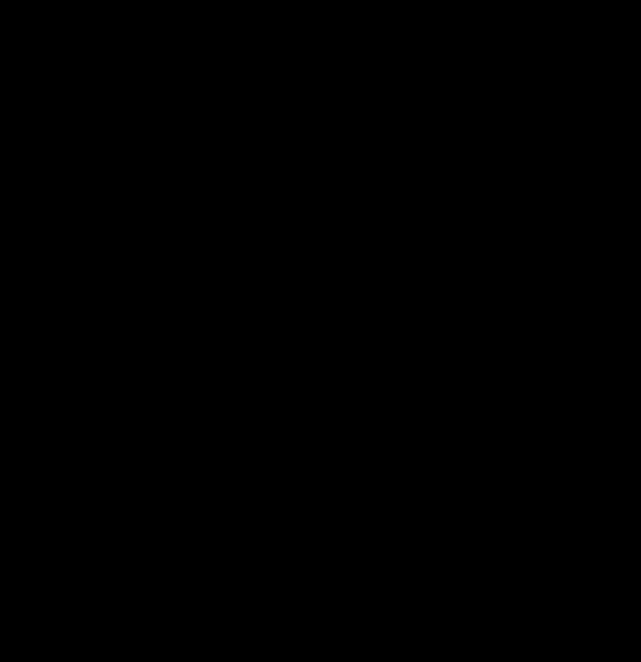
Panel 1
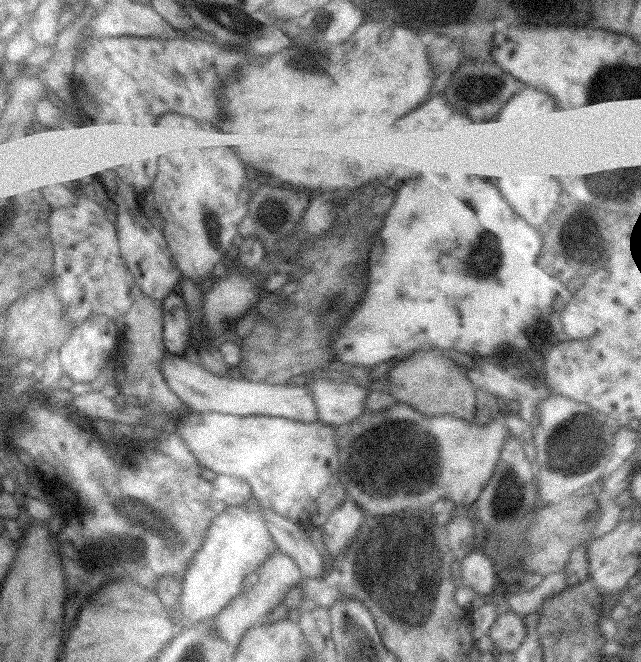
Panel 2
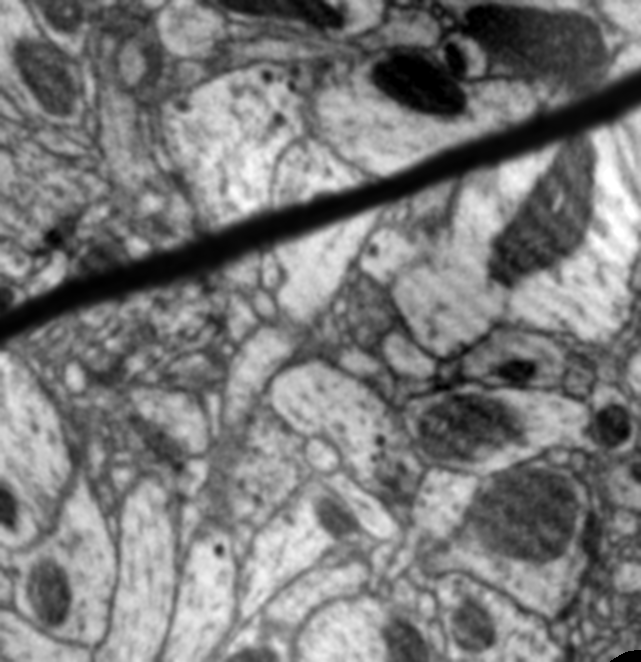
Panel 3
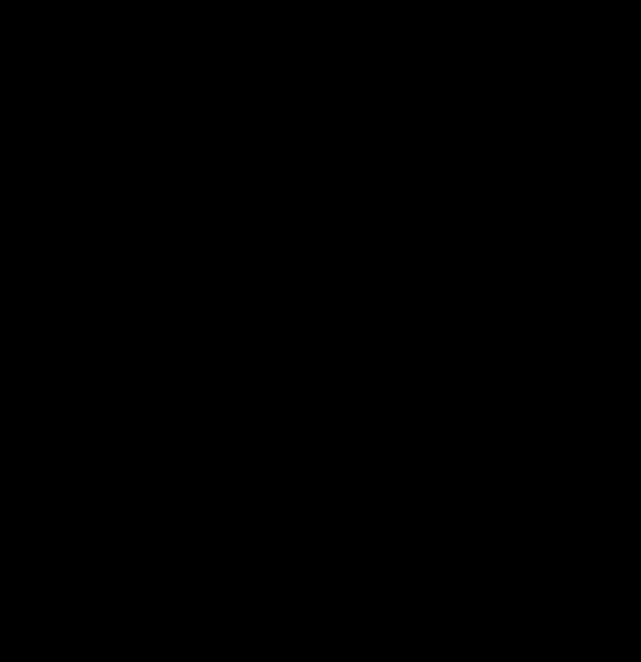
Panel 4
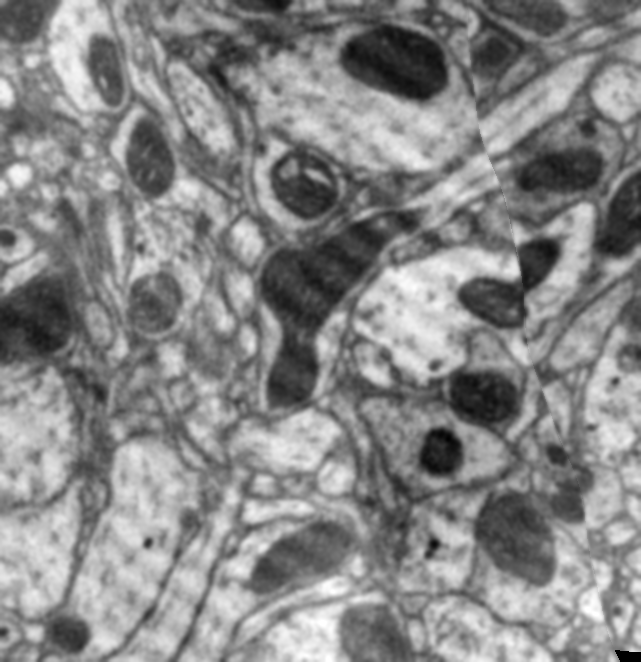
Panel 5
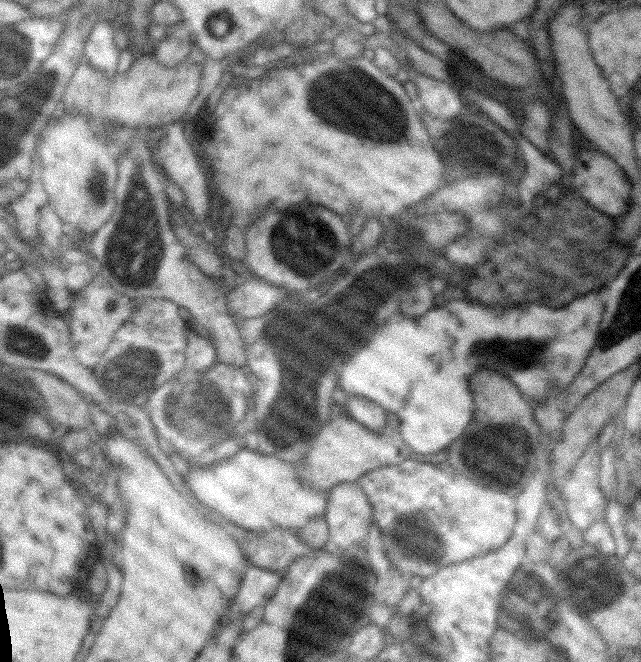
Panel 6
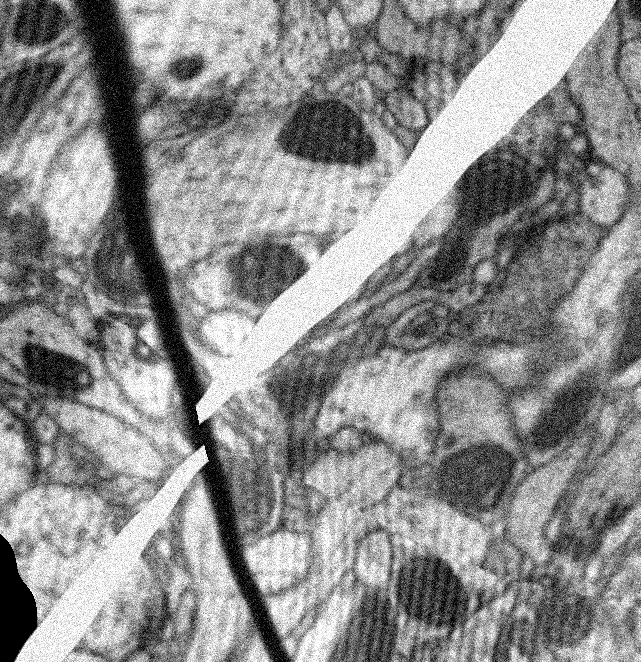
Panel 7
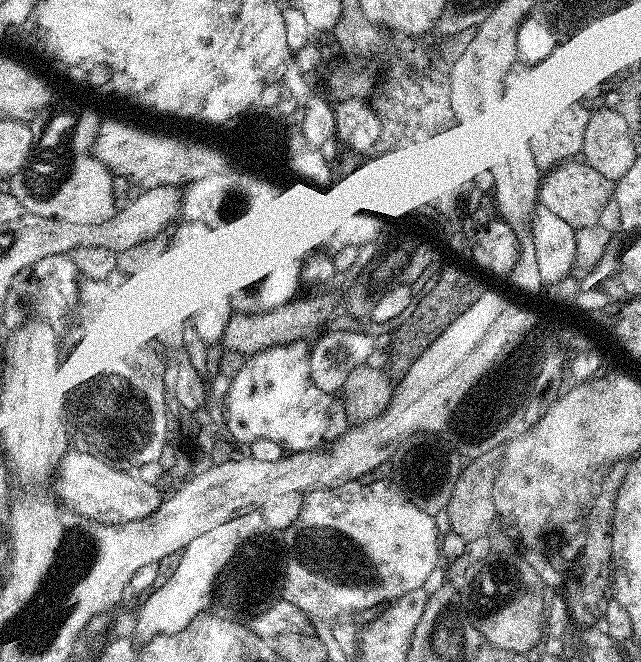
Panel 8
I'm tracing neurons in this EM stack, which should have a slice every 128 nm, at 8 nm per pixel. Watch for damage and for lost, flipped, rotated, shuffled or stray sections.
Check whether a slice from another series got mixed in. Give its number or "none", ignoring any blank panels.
none

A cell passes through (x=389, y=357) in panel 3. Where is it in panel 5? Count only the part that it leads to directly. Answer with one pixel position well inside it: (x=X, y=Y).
(x=378, y=372)

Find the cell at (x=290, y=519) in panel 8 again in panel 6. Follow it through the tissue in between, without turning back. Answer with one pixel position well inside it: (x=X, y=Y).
(x=349, y=513)

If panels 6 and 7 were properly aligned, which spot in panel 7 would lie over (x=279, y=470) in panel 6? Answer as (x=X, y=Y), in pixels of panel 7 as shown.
(x=310, y=538)

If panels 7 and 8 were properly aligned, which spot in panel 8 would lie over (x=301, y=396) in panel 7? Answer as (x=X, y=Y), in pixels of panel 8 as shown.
(x=227, y=403)

